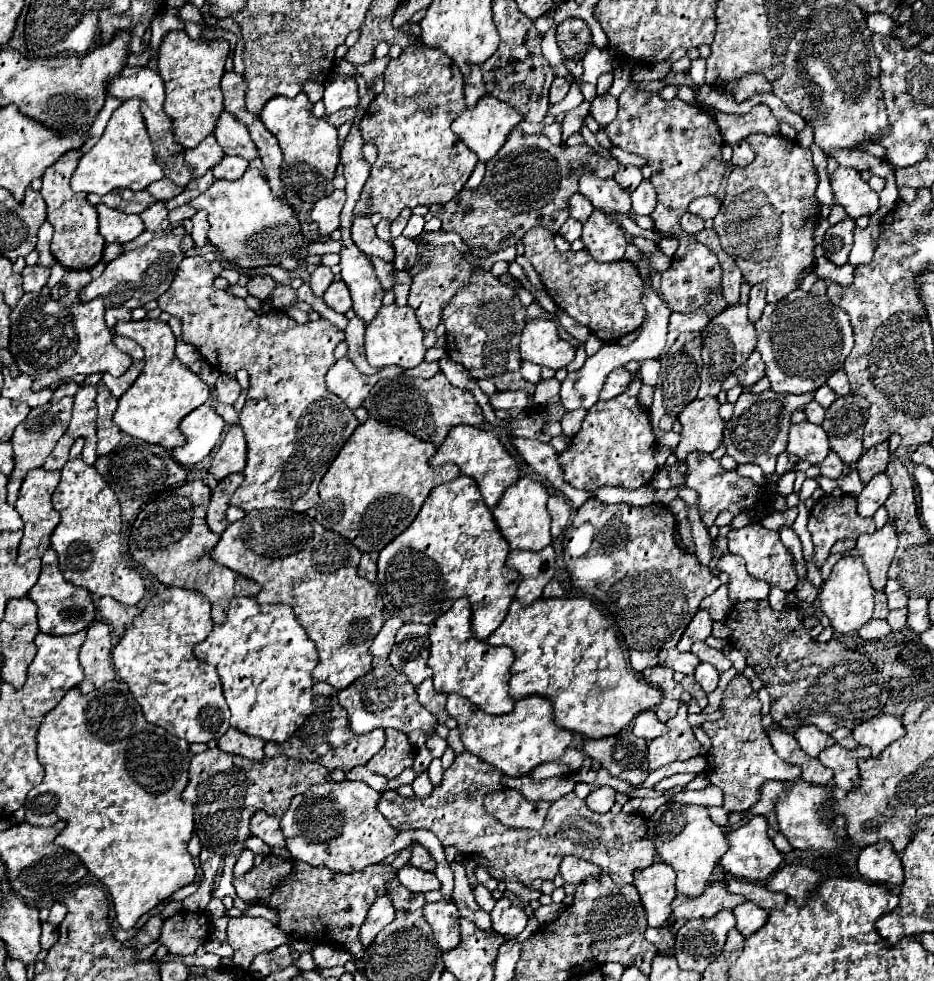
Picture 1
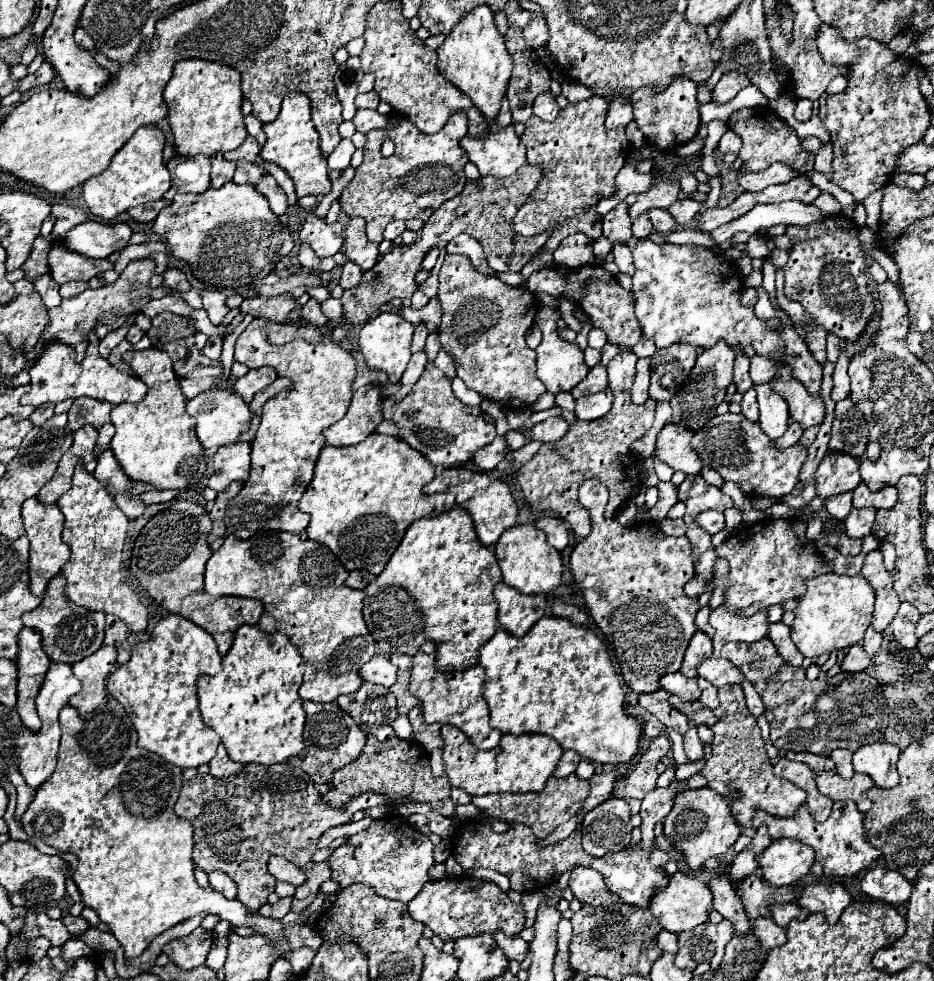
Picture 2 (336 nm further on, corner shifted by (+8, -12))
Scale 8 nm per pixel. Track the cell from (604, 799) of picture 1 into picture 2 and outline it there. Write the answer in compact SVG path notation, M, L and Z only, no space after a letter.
M608 799L588 811L580 825L582 847L594 857L616 853L630 843L630 805L624 799Z

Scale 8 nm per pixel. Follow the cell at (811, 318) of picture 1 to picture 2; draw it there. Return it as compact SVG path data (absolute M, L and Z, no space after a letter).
M772 379L770 381L772 391L776 391L778 395L784 397L784 401L788 403L790 409L790 417L794 421L798 421L802 427L812 427L812 425L820 425L824 421L824 401L822 395L816 393L812 395L804 383L800 383L798 379Z

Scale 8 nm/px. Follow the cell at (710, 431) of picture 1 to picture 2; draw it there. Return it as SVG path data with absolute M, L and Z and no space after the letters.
M668 423L658 433L656 441L656 455L670 465L674 471L684 471L686 475L698 475L702 469L700 457L692 451L692 429L686 429L678 423Z

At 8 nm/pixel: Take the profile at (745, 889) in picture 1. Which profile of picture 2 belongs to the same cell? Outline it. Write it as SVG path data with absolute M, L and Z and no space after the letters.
M784 903L784 905L772 905L772 919L774 919L774 923L778 925L778 927L786 927L792 919L798 919L798 921L802 921L802 919L806 919L810 913L806 911L806 909L802 909L798 903Z

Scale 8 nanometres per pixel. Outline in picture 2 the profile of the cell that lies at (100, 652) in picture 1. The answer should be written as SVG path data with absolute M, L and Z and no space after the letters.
M102 645L96 653L80 663L72 665L74 675L82 681L82 691L70 699L70 705L78 709L80 715L94 711L98 705L108 701L106 679L116 667L116 649L112 645Z

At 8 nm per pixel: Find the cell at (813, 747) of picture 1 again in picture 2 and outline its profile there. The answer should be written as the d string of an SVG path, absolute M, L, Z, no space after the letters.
M786 753L786 757L790 761L800 761L800 763L806 763L814 773L820 773L820 771L828 771L828 769L834 769L834 761L828 759L828 757L822 757L822 755L814 755L814 753Z

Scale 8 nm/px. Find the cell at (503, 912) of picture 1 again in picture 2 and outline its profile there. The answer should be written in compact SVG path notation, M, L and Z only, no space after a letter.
M498 931L498 933L492 935L492 937L494 937L494 941L502 947L504 955L506 955L508 959L522 961L522 959L526 957L526 953L528 953L528 943L522 941L518 935L508 937L508 935L504 935L504 931Z

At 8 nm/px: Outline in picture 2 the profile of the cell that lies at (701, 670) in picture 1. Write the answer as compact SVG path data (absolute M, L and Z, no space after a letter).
M708 685L702 695L700 695L700 701L710 707L710 709L716 709L718 707L718 695L716 695L716 687L714 685Z

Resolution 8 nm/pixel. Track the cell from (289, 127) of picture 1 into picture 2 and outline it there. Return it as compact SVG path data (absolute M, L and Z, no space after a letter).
M288 93L282 101L282 109L278 117L272 123L262 125L266 133L266 145L260 151L260 157L266 161L272 161L280 165L294 181L296 195L314 195L322 197L330 193L330 177L328 177L328 165L326 157L320 151L320 135L310 119L310 101L302 93Z

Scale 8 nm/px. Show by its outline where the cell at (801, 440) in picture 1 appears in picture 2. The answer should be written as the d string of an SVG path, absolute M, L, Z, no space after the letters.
M756 385L758 393L758 405L760 405L760 429L764 429L764 435L770 439L778 439L786 433L788 429L788 407L786 401L770 389L770 385Z

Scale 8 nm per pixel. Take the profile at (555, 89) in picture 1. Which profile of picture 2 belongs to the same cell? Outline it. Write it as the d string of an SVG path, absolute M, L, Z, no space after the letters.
M550 91L536 97L536 101L534 101L534 115L540 117L542 121L556 119L556 115L558 115L558 103L556 103L556 97Z

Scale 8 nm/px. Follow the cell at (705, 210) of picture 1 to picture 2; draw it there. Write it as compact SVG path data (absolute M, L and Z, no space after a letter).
M682 199L682 201L676 201L676 203L668 209L668 213L670 213L680 225L684 225L684 223L692 221L692 219L700 213L702 205L704 205L704 203L694 201L694 199Z

